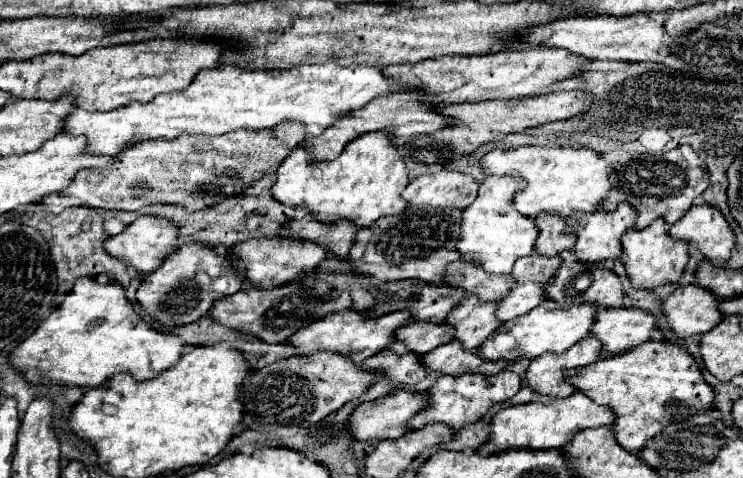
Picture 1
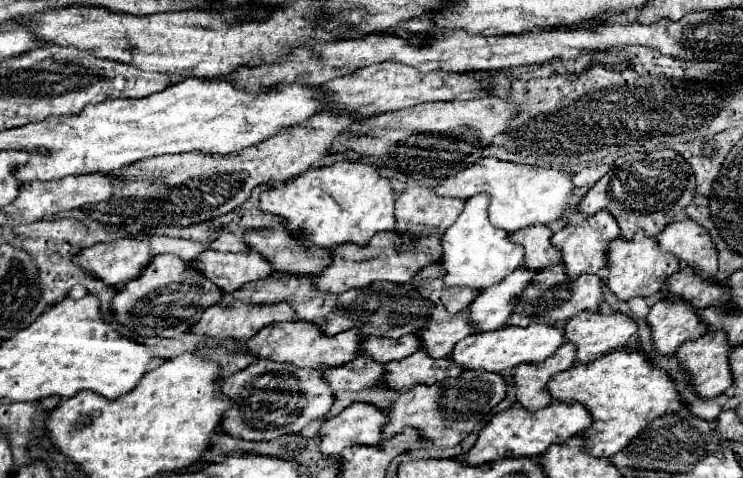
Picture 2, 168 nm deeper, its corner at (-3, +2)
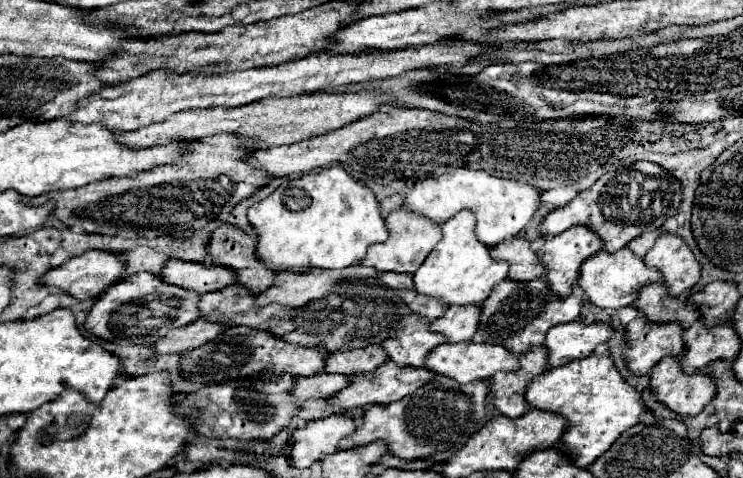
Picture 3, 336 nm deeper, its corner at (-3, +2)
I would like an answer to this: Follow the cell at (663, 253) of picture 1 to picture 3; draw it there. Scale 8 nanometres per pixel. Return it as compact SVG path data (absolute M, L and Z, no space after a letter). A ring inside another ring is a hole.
M622 248L614 254L608 254L600 250L596 256L590 256L582 266L580 266L580 276L578 276L578 286L584 290L586 300L598 308L624 308L630 306L632 300L636 300L636 292L644 284L660 282L662 276L656 268L648 268L642 258L634 256L628 248Z

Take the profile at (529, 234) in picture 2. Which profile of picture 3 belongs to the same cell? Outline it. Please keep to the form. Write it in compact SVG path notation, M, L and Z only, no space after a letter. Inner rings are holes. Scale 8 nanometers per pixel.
M512 238L498 244L498 248L492 250L492 258L508 262L508 280L528 282L544 274L544 268L540 268L540 260L536 260L536 254L530 250L530 242L524 238Z

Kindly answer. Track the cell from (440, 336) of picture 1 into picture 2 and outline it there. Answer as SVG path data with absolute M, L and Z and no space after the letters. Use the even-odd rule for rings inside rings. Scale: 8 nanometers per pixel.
M418 334L400 336L396 340L394 338L368 336L362 342L362 354L368 354L382 364L386 364L390 360L402 360L406 356L412 356L420 348L422 348L422 338Z

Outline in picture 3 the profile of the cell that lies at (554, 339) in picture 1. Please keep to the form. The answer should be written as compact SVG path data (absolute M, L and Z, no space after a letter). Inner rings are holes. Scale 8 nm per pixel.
M460 342L460 344L440 344L436 346L426 358L424 358L424 368L442 374L448 378L460 380L460 384L468 384L474 380L486 380L494 376L496 372L514 372L516 370L516 360L518 356L506 352L502 346L490 346L490 344L474 344L474 342Z

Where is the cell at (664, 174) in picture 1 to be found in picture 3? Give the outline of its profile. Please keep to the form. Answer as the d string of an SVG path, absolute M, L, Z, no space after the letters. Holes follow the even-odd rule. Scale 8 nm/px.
M634 162L628 166L620 166L616 170L600 176L590 188L572 198L566 206L550 212L542 224L538 226L540 234L556 236L564 230L582 224L594 230L604 242L606 252L616 252L624 248L632 238L658 230L668 218L672 218L682 200L682 186L678 180L672 180L668 172L652 162Z

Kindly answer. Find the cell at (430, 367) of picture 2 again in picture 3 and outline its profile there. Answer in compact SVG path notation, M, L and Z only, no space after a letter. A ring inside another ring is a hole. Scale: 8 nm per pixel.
M388 360L388 362L380 364L374 372L350 376L350 384L344 390L332 394L330 404L336 406L340 412L346 412L346 410L358 408L358 406L368 406L368 404L390 404L390 402L404 398L406 394L412 394L414 390L418 390L432 378L434 378L432 372L428 372L426 368L396 368L396 364L392 364Z

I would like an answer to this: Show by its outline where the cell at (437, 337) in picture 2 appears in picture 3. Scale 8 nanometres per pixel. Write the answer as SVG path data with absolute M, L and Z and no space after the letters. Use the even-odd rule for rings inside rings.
M410 314L396 324L392 336L380 346L388 354L388 360L396 362L398 366L420 368L424 364L424 356L442 342L444 336L428 332L428 322L420 320L420 316Z

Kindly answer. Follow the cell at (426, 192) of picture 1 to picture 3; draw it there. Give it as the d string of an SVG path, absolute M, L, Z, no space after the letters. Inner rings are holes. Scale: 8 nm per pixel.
M396 208L386 218L386 228L388 228L388 240L382 244L372 244L372 248L368 248L364 260L360 262L362 266L372 266L380 272L414 274L428 256L428 252L436 246L436 240L440 240L438 224L428 224L424 216L412 216L412 212L404 212L404 208Z

